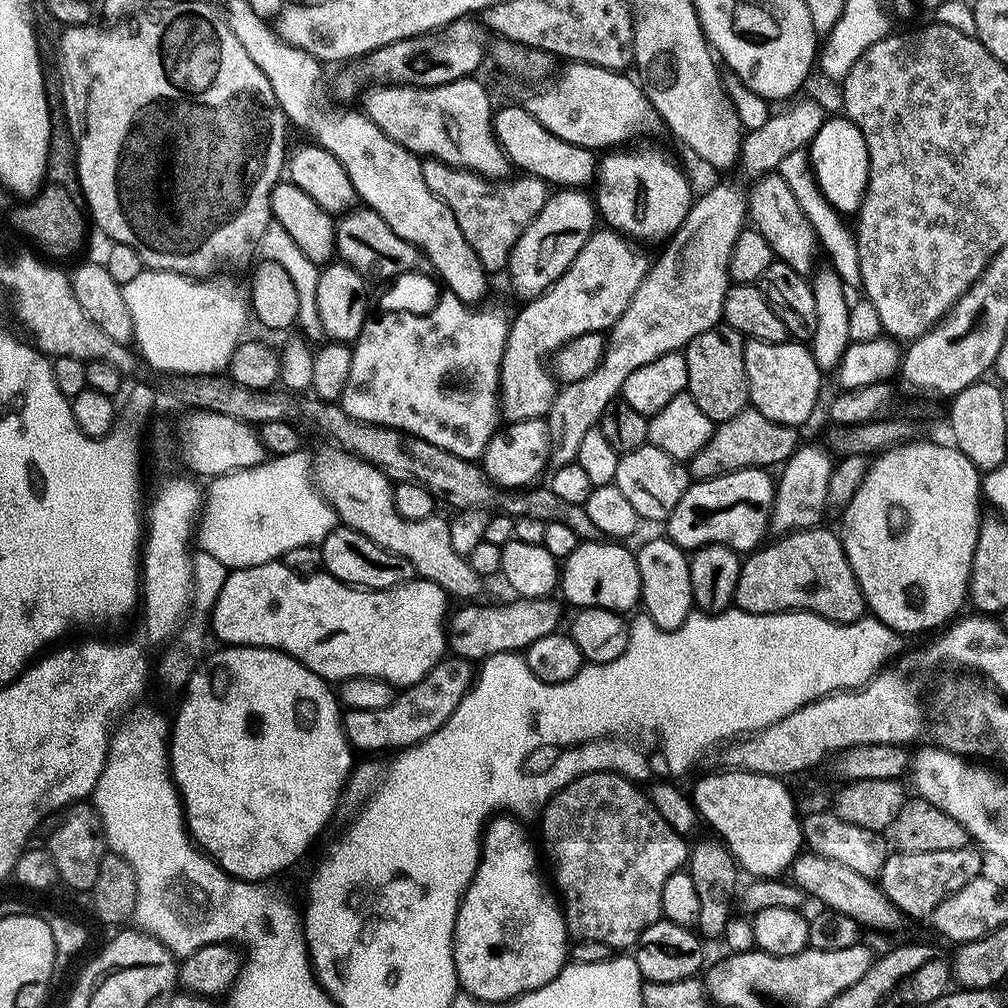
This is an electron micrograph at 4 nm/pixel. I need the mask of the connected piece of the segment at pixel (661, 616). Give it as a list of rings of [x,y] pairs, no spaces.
[[[661,538],[646,541],[641,548],[635,549],[635,554],[640,579],[640,604],[643,611],[662,630],[672,632],[678,626],[682,626],[694,611],[688,565],[689,553],[677,546],[673,540]]]

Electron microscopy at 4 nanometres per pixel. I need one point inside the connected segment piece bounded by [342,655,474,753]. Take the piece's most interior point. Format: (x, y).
(422, 709)

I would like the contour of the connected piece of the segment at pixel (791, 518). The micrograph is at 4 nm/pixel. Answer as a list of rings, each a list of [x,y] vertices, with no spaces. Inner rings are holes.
[[[807,442],[801,443],[796,453],[784,461],[779,469],[780,477],[777,475],[774,480],[776,493],[768,519],[768,527],[773,533],[797,532],[803,528],[817,527],[821,523],[820,511],[829,505],[828,486],[833,467],[834,459],[826,449]]]

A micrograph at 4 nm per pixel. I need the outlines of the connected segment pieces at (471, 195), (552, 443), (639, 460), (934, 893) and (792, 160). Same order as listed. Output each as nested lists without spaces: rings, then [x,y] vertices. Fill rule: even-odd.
[[[431,158],[421,163],[422,178],[426,186],[454,214],[458,221],[458,230],[466,234],[466,242],[478,254],[478,262],[482,262],[484,271],[489,274],[503,273],[508,267],[508,259],[512,253],[514,242],[526,230],[526,226],[542,210],[550,195],[549,185],[536,176],[516,174],[511,178],[501,178],[495,182],[477,172],[467,172],[465,168],[451,168],[441,160]]]
[[[718,184],[693,201],[682,226],[669,237],[666,248],[651,263],[630,304],[608,330],[597,368],[557,391],[546,415],[551,467],[575,461],[583,435],[599,423],[602,410],[617,399],[626,378],[634,370],[656,361],[662,354],[681,351],[702,330],[718,325],[730,283],[730,253],[746,219],[747,197],[742,190],[730,190]]]
[[[647,443],[641,448],[621,455],[614,483],[618,490],[622,490],[622,495],[630,501],[630,506],[634,506],[641,521],[664,522],[667,521],[670,510],[678,506],[678,498],[682,498],[682,494],[688,488],[690,473],[681,461],[670,458],[670,454]]]
[[[976,846],[958,850],[922,850],[921,852],[900,852],[900,860],[890,858],[884,863],[878,883],[882,891],[898,906],[905,917],[931,917],[943,900],[962,890],[971,880],[976,880],[985,871],[981,849]]]
[[[796,151],[783,158],[776,169],[778,175],[790,186],[791,193],[798,199],[804,216],[816,232],[817,241],[829,258],[829,265],[839,274],[847,287],[857,287],[860,283],[860,266],[857,258],[856,237],[853,229],[843,221],[843,215],[821,194],[815,176],[810,169],[810,160],[803,151]]]

